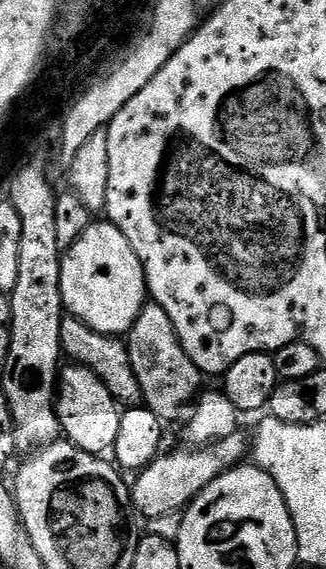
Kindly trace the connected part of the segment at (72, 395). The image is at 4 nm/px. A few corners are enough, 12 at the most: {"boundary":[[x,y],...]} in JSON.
{"boundary":[[83,365],[60,372],[62,436],[110,454],[121,406]]}

